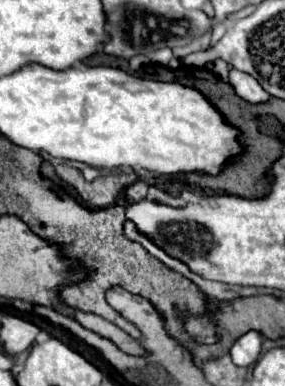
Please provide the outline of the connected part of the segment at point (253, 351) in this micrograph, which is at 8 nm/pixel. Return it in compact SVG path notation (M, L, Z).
M249 331L239 337L231 347L231 357L237 367L251 367L261 355L261 335L257 331Z

